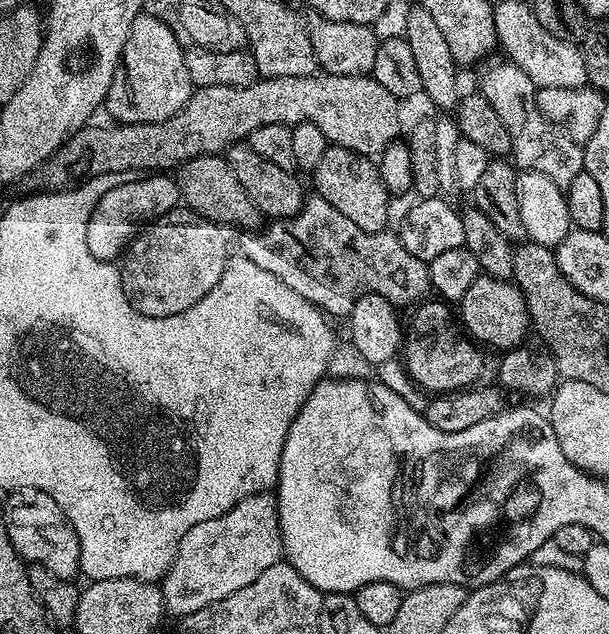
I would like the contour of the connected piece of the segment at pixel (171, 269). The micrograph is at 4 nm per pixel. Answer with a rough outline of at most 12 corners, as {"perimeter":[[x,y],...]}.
{"perimeter":[[188,207],[150,221],[119,265],[131,307],[166,317],[219,283],[226,230]]}

